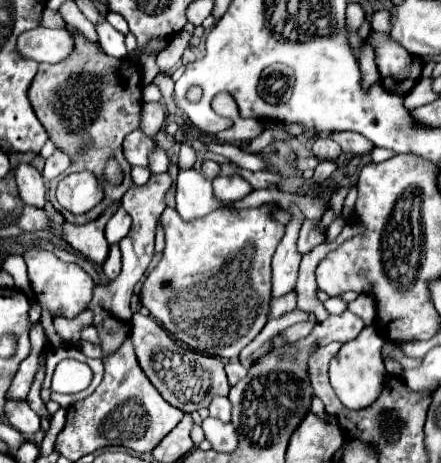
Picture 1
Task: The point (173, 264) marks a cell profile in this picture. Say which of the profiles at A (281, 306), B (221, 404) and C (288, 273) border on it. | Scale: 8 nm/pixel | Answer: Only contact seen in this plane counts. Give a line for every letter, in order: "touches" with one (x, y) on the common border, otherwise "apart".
A: touches (269, 309)
B: apart
C: touches (270, 264)

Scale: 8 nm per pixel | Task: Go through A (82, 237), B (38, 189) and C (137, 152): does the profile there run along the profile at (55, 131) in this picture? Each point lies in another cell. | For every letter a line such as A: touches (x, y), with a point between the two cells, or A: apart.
A: touches (91, 220)
B: touches (47, 190)
C: touches (122, 145)

